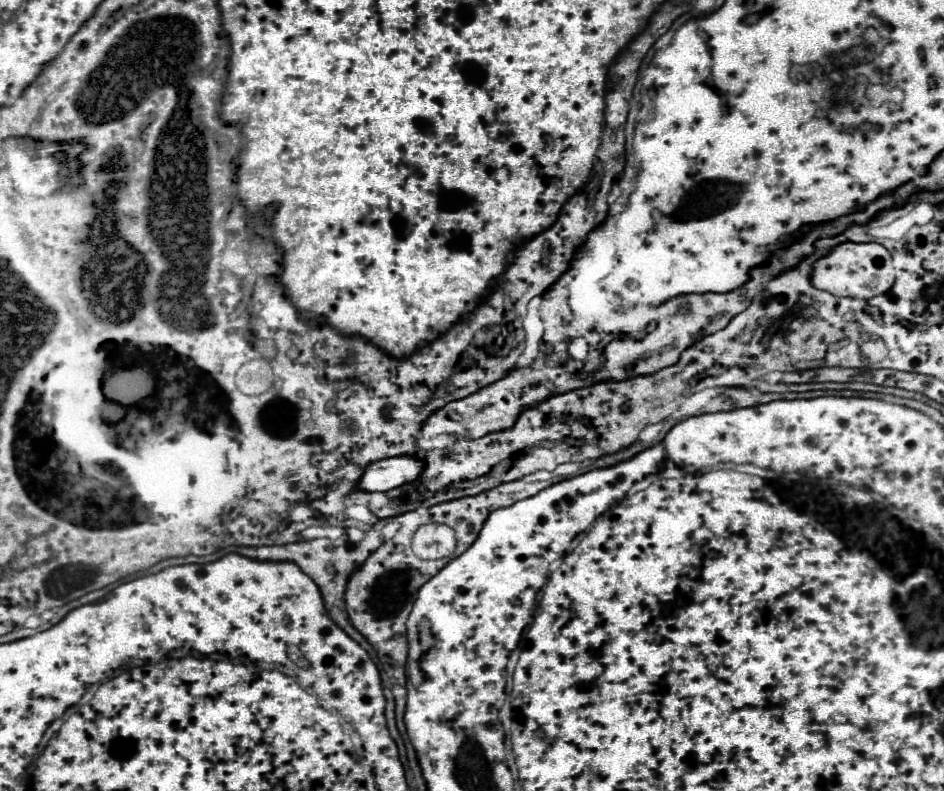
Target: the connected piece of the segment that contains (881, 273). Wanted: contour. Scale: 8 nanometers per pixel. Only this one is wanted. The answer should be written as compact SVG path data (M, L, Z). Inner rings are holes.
M822 238L815 242L815 251L812 255L806 258L819 258L825 257L830 253L832 248L832 254L818 260L814 264L814 276L812 276L812 284L820 290L828 290L830 294L834 296L846 296L846 298L864 298L853 299L854 303L857 302L857 312L860 308L860 302L866 302L868 298L872 296L878 296L878 294L884 294L892 288L894 284L894 268L892 268L892 258L890 258L890 252L882 246L882 244L876 244L876 242L868 242L868 244L852 244L852 242L846 242L846 244L840 244L836 240L828 240L828 238Z

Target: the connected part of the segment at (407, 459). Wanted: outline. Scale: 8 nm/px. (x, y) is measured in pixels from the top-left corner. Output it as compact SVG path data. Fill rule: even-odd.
M396 456L370 464L358 484L366 492L386 492L404 482L414 482L424 470L424 460L416 456Z

